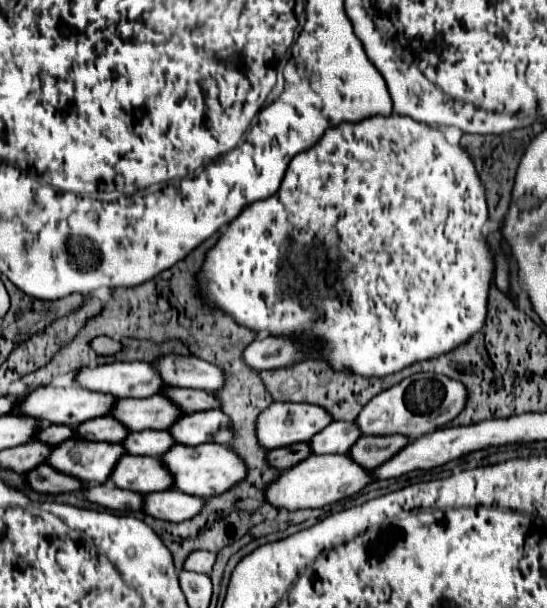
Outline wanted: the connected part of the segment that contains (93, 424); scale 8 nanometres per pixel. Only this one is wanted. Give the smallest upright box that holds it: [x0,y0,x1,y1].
[76,416,130,444]

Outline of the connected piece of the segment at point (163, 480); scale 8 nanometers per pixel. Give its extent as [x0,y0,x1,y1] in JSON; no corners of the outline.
[110,456,172,494]

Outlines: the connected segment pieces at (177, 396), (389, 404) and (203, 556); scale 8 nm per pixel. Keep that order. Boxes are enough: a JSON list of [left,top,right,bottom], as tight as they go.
[[162,386,220,414],[356,374,468,438],[184,550,216,574]]

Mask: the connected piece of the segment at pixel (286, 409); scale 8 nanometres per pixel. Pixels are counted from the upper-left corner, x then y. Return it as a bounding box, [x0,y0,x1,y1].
[256,402,334,448]

